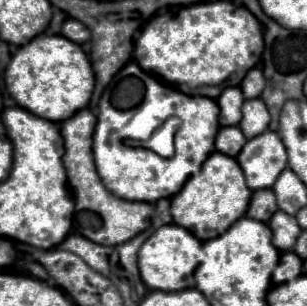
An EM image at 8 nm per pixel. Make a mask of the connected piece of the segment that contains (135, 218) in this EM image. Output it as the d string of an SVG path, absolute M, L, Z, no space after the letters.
M83 109L83 111L75 113L71 119L65 119L61 123L61 135L63 135L63 141L65 141L63 163L65 163L65 169L67 169L69 187L71 187L73 197L75 197L75 209L77 211L91 211L99 217L99 223L87 223L89 217L87 219L79 217L79 221L75 223L75 231L79 235L91 239L93 243L99 243L99 245L121 245L121 243L133 239L137 233L145 231L143 227L149 225L153 211L151 211L149 203L131 203L131 201L117 199L101 183L101 179L95 171L93 151L91 151L95 123L97 123L97 119L89 109Z

